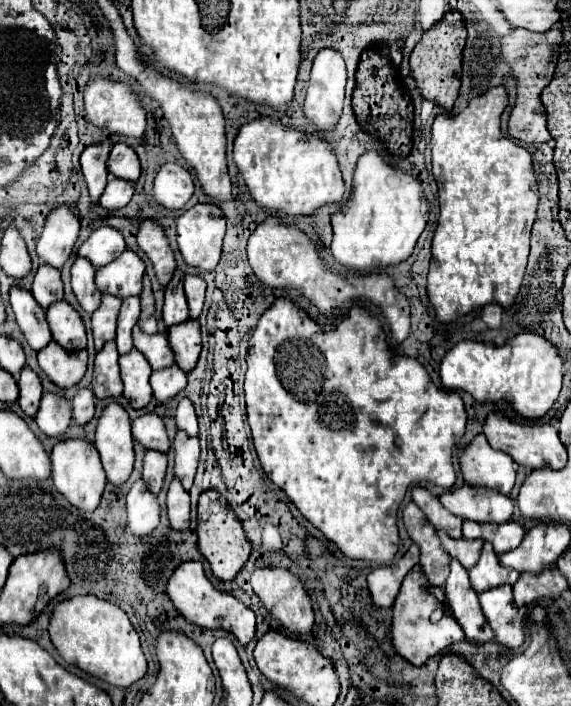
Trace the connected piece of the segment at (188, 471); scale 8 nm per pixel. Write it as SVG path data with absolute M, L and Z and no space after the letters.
M178 431L174 439L174 451L176 451L176 465L174 465L176 477L182 479L182 485L190 491L200 459L198 437L190 437L186 435L186 431Z

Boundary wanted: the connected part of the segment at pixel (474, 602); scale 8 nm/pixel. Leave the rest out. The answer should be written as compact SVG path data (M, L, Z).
M452 559L450 563L450 575L444 589L450 611L456 615L460 627L466 633L466 639L476 643L486 643L494 639L494 631L480 609L478 593L470 585L468 571L456 559Z

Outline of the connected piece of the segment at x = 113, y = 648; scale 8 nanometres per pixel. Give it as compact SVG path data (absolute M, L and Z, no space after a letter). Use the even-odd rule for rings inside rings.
M78 595L78 597L70 597L70 599L60 601L54 607L52 617L50 617L50 639L66 663L74 663L82 671L86 671L86 673L90 673L110 685L130 687L134 681L142 679L146 673L146 657L140 647L140 637L134 631L128 615L118 605L112 605L112 603L98 599L94 595Z

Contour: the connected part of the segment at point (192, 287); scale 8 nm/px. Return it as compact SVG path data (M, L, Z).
M188 275L184 281L184 291L188 297L188 307L190 307L190 317L198 317L204 305L204 293L206 293L206 281L198 275Z

